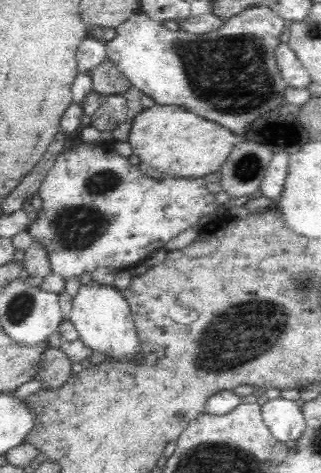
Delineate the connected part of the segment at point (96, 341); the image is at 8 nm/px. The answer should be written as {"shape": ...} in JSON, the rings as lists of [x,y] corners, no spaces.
{"shape":[[[91,279],[87,285],[81,285],[77,295],[73,297],[73,309],[69,313],[69,321],[77,327],[81,341],[87,343],[91,351],[105,353],[107,357],[115,355],[115,359],[125,359],[127,355],[133,355],[137,351],[131,305],[125,299],[125,295],[111,283],[107,285],[103,281]]]}

